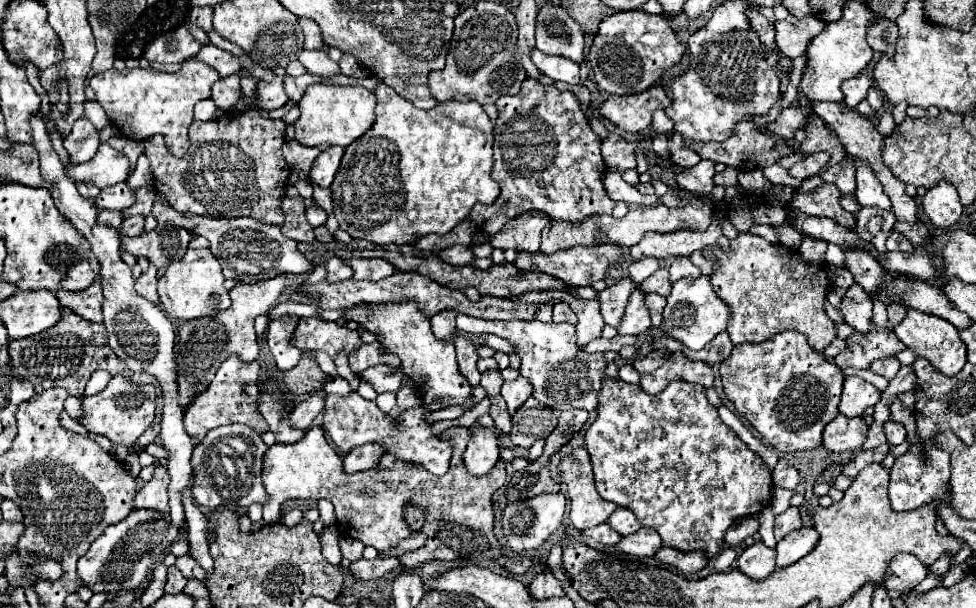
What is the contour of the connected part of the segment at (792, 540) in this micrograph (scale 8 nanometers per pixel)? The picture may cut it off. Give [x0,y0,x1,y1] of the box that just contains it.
[775,528,819,568]

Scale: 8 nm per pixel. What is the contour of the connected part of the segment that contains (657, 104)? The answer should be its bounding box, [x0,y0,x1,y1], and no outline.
[601,84,671,134]

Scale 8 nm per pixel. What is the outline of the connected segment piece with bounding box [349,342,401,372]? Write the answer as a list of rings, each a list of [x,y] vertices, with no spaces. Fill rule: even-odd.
[[[379,342],[373,344],[363,344],[361,350],[353,352],[353,356],[349,356],[349,366],[353,372],[361,372],[363,368],[371,368],[377,364],[387,364],[387,366],[401,366],[399,356],[385,352],[381,348]]]

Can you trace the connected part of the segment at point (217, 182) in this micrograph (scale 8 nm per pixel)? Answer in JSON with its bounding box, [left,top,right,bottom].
[145,112,291,224]

